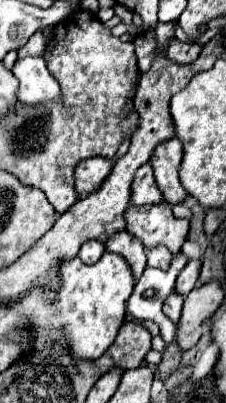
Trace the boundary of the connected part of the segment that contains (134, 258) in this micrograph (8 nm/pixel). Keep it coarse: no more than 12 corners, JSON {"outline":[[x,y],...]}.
{"outline":[[127,232],[109,238],[107,250],[123,256],[135,280],[147,266],[145,248]]}

